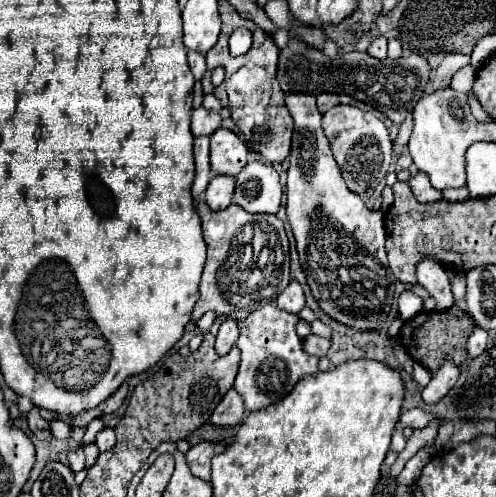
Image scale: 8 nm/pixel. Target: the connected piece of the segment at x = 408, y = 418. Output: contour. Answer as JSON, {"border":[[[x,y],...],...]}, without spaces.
{"border":[[[410,408],[410,410],[402,412],[402,416],[400,416],[400,422],[402,422],[404,426],[414,428],[414,430],[426,426],[430,420],[434,420],[434,416],[428,414],[428,412],[424,412],[424,410],[420,410],[420,408]]]}

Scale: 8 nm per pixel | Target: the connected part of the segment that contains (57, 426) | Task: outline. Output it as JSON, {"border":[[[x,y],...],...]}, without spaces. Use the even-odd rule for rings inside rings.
{"border":[[[62,420],[52,422],[50,426],[52,426],[52,434],[54,434],[56,438],[60,438],[60,440],[68,440],[68,438],[72,436],[72,426],[66,424],[66,422],[62,422]]]}

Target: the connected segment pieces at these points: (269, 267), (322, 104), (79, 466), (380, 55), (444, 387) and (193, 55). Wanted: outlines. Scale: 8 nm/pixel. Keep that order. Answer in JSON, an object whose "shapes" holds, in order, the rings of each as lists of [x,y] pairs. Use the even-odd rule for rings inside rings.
{"shapes":[[[[196,202],[196,212],[202,220],[208,258],[200,282],[200,298],[192,310],[192,322],[204,312],[214,310],[218,316],[244,320],[248,314],[278,298],[290,282],[288,238],[278,216],[258,216],[230,204],[222,212],[212,212],[206,202]]],[[[324,92],[324,94],[318,94],[318,110],[324,114],[328,112],[330,108],[338,106],[340,104],[340,96],[338,94],[330,94],[330,92]]],[[[82,448],[70,452],[70,454],[68,454],[68,460],[70,460],[70,468],[72,468],[72,472],[84,470],[84,466],[86,466],[86,458],[84,458],[84,450],[82,450]]],[[[384,36],[376,38],[376,40],[370,44],[368,54],[374,56],[374,58],[378,58],[378,60],[386,60],[386,44],[388,44],[388,40],[386,40]]],[[[450,358],[442,360],[442,366],[438,368],[438,372],[432,376],[432,380],[428,382],[428,386],[424,386],[422,390],[422,398],[428,404],[438,402],[442,396],[446,396],[446,392],[456,384],[460,376],[460,370],[454,362],[450,362]]],[[[188,52],[188,64],[190,64],[190,70],[194,74],[194,80],[200,82],[202,76],[206,74],[206,62],[204,62],[204,56],[198,54],[198,52]]]]}

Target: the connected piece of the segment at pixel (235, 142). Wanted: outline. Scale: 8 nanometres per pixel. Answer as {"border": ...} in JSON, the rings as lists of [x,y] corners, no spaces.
{"border":[[[220,128],[210,136],[210,166],[218,176],[238,176],[248,164],[248,146],[232,130]]]}

